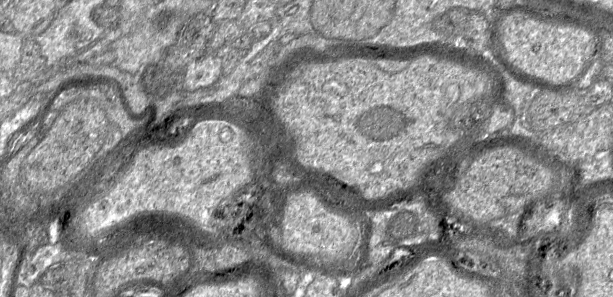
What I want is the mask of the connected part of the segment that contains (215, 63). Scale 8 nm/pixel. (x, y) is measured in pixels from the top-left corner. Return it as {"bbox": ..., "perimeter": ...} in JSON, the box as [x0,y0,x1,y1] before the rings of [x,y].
{"bbox":[183,52,222,91],"perimeter":[[[207,52],[183,70],[185,72],[183,90],[195,91],[215,83],[222,75],[222,64],[215,53]]]}

